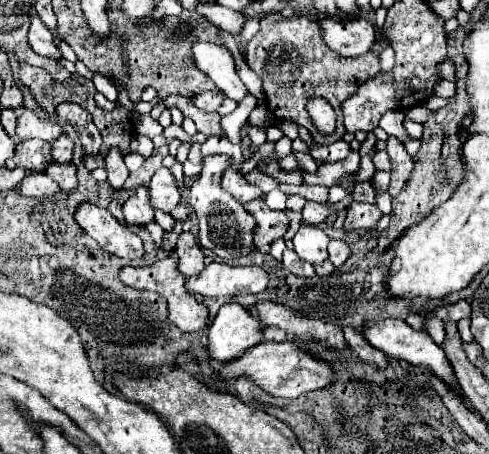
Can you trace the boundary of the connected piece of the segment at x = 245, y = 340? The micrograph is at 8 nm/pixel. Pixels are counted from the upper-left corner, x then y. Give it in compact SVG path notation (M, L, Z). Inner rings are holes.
M224 304L206 334L206 350L212 360L228 362L262 340L262 326L240 304Z

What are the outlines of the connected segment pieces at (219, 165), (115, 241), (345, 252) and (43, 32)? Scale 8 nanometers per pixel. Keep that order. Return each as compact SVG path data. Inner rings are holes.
M214 154L204 158L204 170L202 174L192 182L190 186L190 206L194 208L200 224L198 242L200 246L208 248L222 260L232 260L246 256L254 250L252 246L252 230L254 230L254 218L244 210L242 204L238 204L230 194L222 188L222 172L230 166L230 158L226 154Z
M84 202L76 210L76 222L106 252L128 260L136 260L144 256L144 246L140 236L128 230L124 224L120 224L106 208Z
M330 240L328 252L330 252L330 262L334 266L342 266L346 262L346 258L350 256L350 248L344 240Z
M34 16L32 24L30 24L30 32L28 32L28 42L34 48L34 52L42 54L42 56L50 56L54 60L60 60L60 52L56 50L54 42L52 42L52 32L44 26L44 22Z

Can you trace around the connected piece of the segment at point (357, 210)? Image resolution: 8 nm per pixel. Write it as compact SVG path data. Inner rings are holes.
M352 202L346 208L346 222L344 228L360 228L360 230L374 230L382 212L376 204L368 204L368 202Z

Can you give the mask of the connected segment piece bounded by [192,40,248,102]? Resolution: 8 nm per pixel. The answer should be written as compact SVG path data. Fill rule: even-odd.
M196 40L192 44L192 56L196 60L198 70L204 72L228 98L240 102L248 94L246 86L238 78L234 58L224 46L216 42Z

